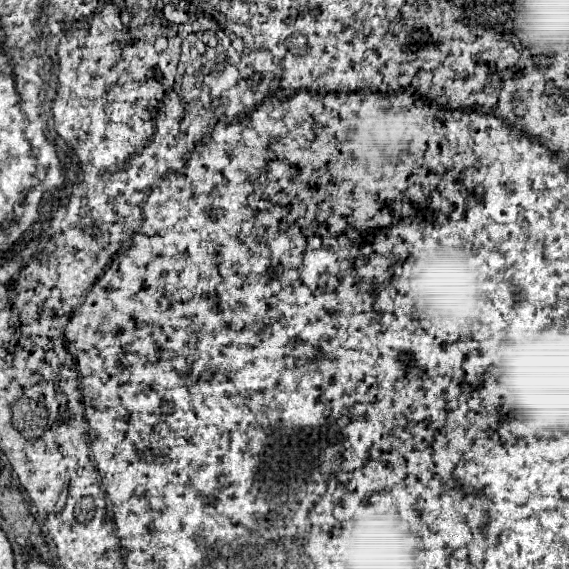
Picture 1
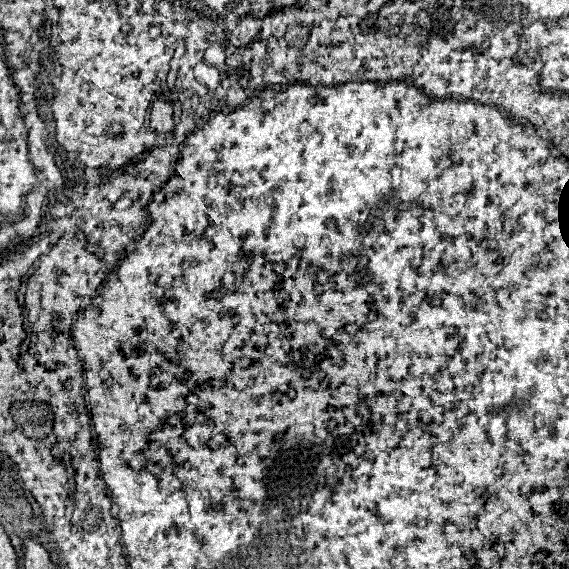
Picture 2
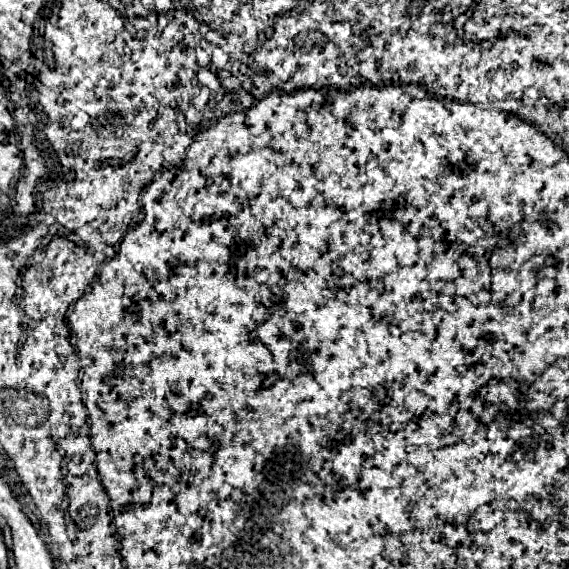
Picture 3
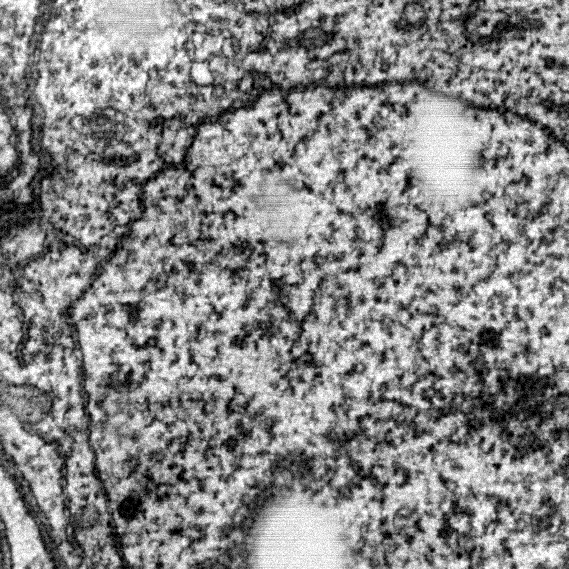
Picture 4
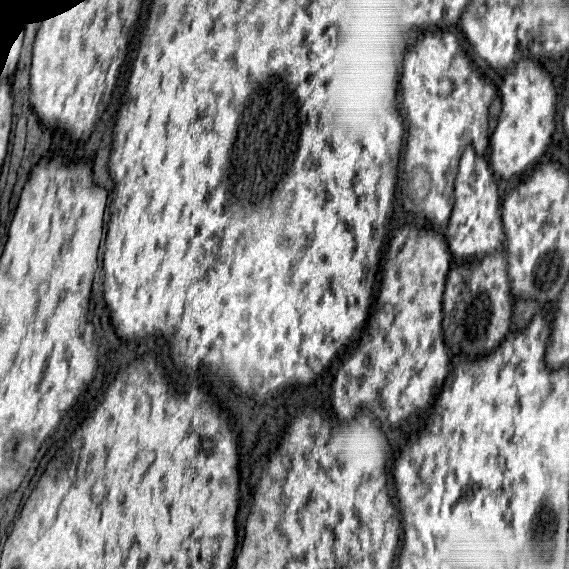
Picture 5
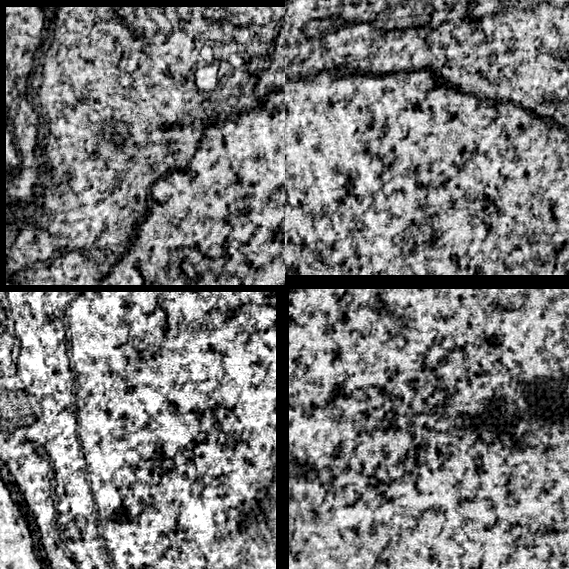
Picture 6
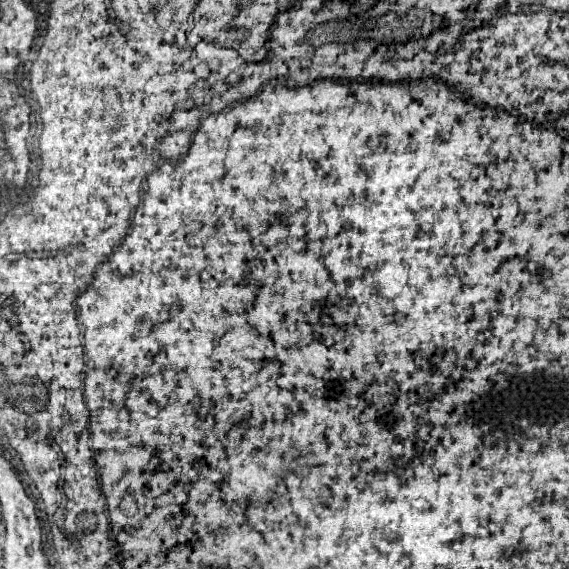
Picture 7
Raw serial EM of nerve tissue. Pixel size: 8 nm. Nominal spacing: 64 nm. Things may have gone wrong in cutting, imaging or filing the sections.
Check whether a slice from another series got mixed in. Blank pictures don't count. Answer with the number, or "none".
5

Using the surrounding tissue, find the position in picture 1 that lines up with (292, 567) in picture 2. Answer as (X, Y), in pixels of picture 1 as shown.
(286, 561)

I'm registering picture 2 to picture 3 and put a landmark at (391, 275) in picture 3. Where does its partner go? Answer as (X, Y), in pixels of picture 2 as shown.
(385, 269)

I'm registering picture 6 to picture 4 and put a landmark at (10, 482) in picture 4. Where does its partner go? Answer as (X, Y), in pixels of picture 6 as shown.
(1, 489)

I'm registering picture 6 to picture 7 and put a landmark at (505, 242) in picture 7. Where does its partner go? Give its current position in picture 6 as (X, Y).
(505, 232)

